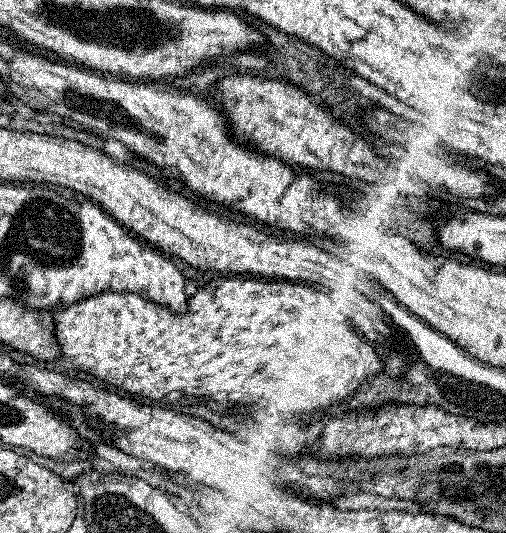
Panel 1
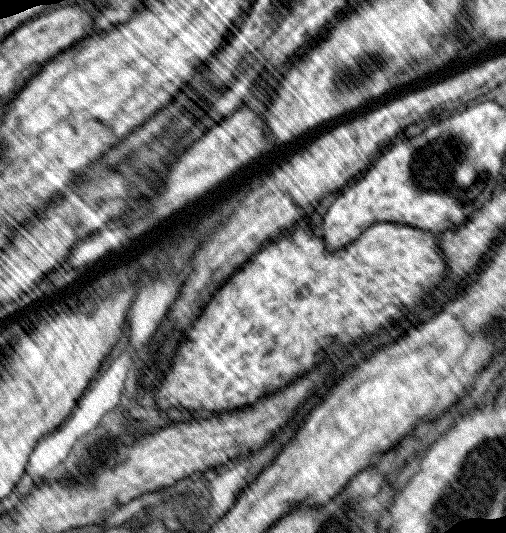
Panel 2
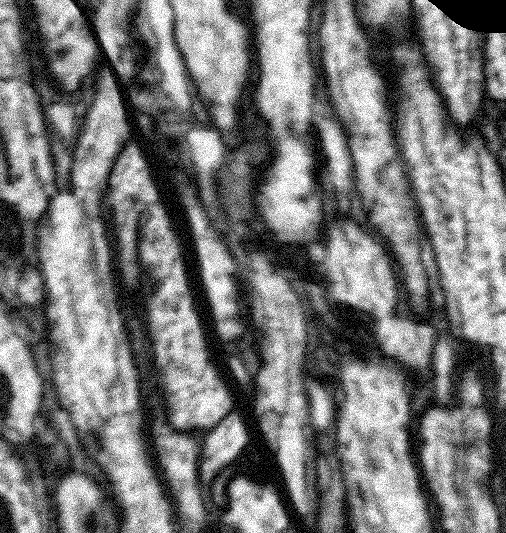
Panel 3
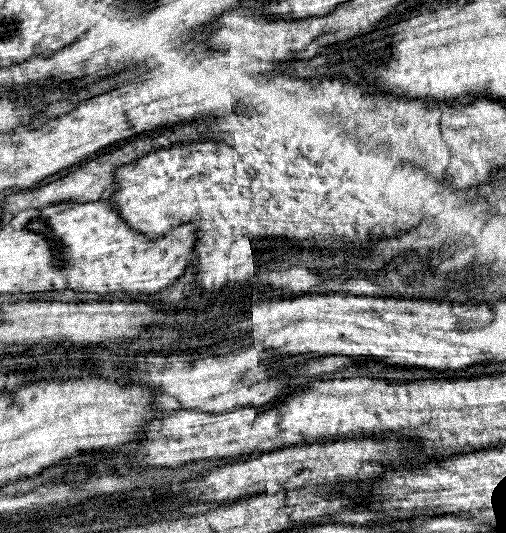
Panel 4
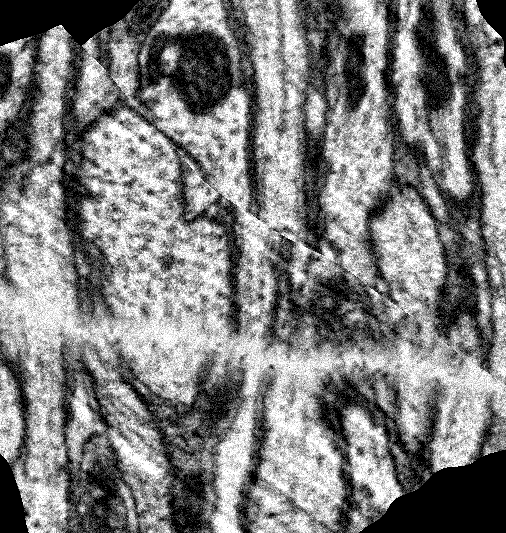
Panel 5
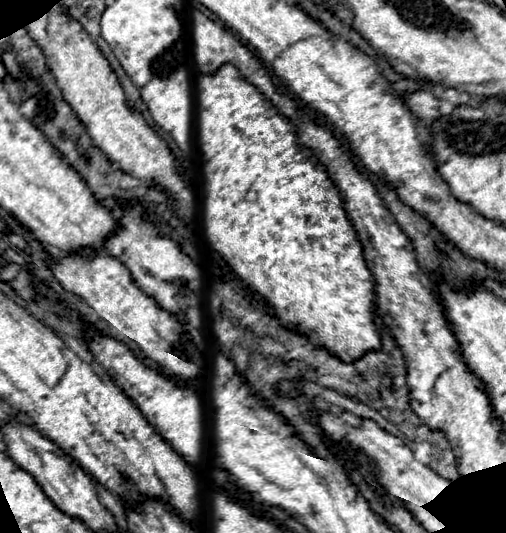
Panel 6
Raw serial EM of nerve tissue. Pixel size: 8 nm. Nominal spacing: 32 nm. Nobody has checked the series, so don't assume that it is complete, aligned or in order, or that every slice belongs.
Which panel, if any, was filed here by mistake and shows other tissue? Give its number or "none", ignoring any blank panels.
none

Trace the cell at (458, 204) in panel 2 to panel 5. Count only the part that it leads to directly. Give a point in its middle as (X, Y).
(190, 85)

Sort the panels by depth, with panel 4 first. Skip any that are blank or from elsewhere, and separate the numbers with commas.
4, 6, 3, 2, 5, 1

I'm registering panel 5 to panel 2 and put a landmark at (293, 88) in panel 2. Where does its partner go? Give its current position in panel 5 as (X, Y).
(380, 134)

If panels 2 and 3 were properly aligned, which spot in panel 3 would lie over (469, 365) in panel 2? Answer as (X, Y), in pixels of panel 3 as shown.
(80, 404)

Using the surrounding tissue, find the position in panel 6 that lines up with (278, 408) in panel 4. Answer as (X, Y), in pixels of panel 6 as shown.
(169, 382)

